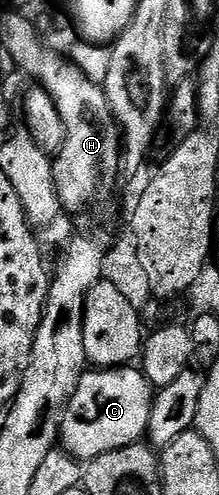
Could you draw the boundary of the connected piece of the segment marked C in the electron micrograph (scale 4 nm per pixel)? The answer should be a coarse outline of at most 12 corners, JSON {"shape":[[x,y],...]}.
{"shape":[[136,366],[85,371],[59,443],[91,462],[145,439],[154,389]]}

